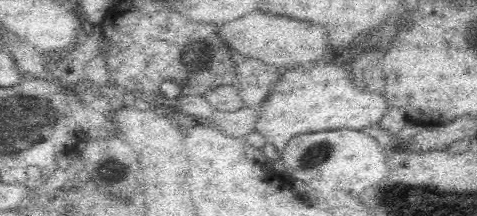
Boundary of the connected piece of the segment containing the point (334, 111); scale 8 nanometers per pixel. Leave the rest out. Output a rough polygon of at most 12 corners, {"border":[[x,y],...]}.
{"border":[[344,64],[290,66],[258,132],[278,151],[302,132],[362,130],[388,110]]}

